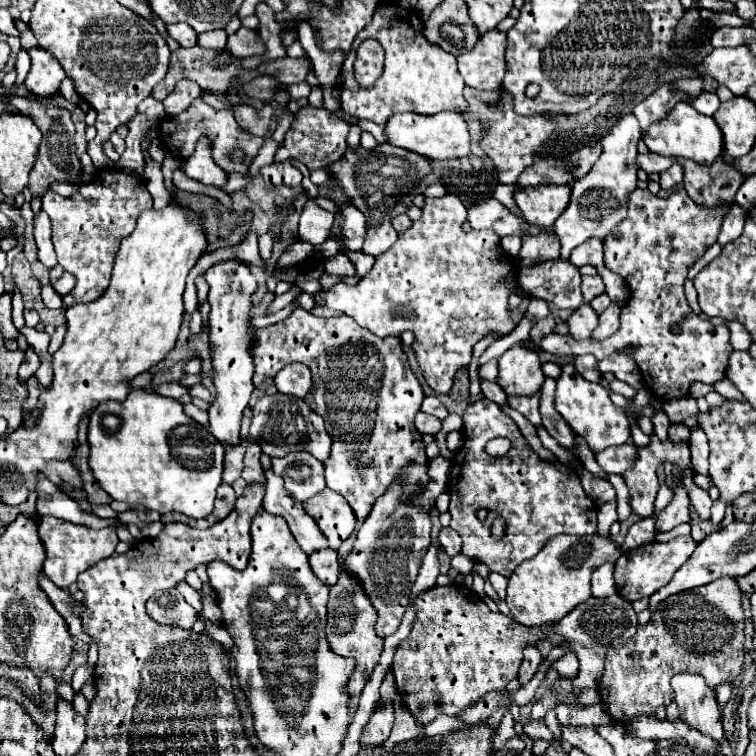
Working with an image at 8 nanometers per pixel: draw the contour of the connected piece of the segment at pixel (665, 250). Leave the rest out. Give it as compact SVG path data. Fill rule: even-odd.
M647 188L631 192L627 218L613 228L603 242L607 268L619 274L631 290L629 302L621 308L621 328L605 340L589 338L583 342L573 340L573 336L549 334L539 342L539 348L557 356L593 354L597 360L603 360L615 350L635 346L637 352L633 358L645 384L663 402L687 396L689 386L695 380L709 384L721 380L725 376L729 354L733 352L729 344L729 328L699 320L687 300L679 296L685 296L683 282L687 280L691 264L695 264L717 240L727 208L729 204L715 210L703 210L685 190L677 190L669 198L659 198ZM707 354L719 354L719 358L713 360Z

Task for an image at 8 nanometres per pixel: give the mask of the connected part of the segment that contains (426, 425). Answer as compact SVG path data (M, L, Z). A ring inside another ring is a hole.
M419 412L419 414L415 416L415 426L417 426L417 430L419 430L421 434L433 434L433 436L435 436L435 434L441 430L441 420L435 418L435 416L431 416L431 414Z

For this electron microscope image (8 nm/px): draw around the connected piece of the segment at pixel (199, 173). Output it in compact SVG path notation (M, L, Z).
M201 136L195 152L181 162L181 172L205 186L223 188L227 184L229 174L225 170L221 170L221 166L215 164L211 150L213 150L211 140L207 136Z

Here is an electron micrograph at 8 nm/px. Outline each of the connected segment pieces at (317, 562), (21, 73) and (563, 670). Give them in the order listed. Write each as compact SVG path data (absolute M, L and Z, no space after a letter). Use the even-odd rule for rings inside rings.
M325 548L321 552L313 552L313 556L309 556L309 564L311 570L315 572L315 576L325 582L327 586L333 586L337 582L339 576L339 566L337 566L337 552L331 548Z
M21 48L19 54L17 54L17 60L15 60L15 70L17 70L17 82L15 82L15 86L21 86L25 82L29 66L31 66L29 64L29 54L27 54L25 48Z
M567 653L554 662L553 667L558 671L560 676L574 678L578 672L579 662L574 653Z

